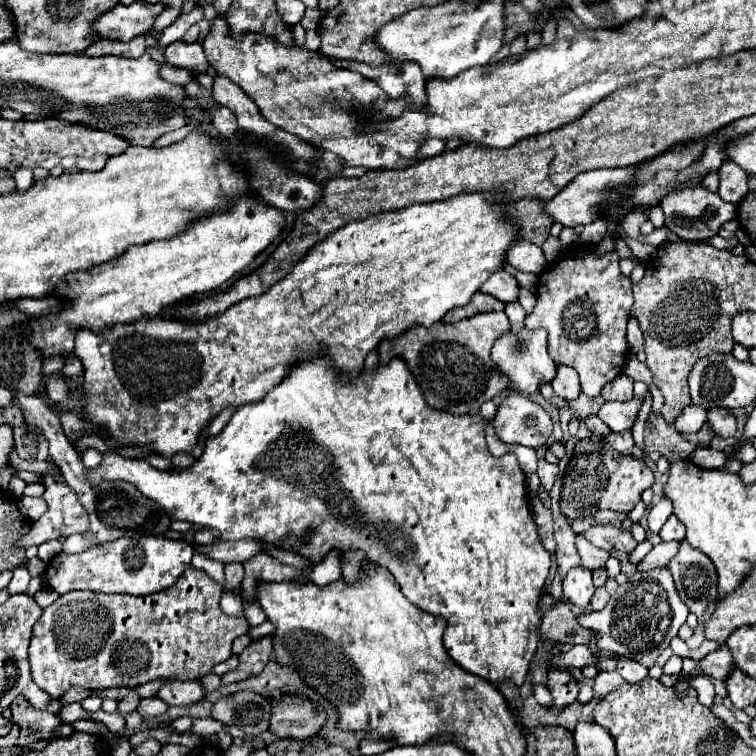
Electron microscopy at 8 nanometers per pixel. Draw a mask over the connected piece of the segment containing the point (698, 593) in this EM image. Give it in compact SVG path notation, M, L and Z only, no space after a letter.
M682 541L678 555L668 563L668 569L674 577L676 591L682 601L688 605L690 613L698 619L706 613L708 605L716 601L716 569L712 561L688 541Z

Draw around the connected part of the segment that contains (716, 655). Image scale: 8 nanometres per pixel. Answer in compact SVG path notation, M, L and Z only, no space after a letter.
M722 645L718 651L708 653L706 657L702 657L698 661L698 671L704 675L710 675L714 679L724 681L726 675L730 673L730 669L734 667L734 659L730 655L730 651L726 649L726 645Z

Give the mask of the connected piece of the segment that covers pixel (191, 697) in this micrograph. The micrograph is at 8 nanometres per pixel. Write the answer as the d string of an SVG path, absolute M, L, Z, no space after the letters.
M170 681L158 691L158 697L168 705L192 705L204 697L204 685L200 681Z

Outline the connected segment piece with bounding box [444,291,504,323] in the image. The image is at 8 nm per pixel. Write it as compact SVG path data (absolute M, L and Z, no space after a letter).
M478 291L468 305L464 305L462 309L452 309L450 313L446 313L444 321L446 321L446 323L456 323L456 321L468 319L468 317L472 317L472 315L490 313L490 311L504 311L504 303L498 301L498 299L492 297L492 295L486 295L486 293Z

